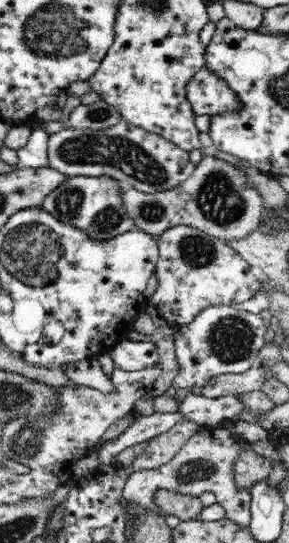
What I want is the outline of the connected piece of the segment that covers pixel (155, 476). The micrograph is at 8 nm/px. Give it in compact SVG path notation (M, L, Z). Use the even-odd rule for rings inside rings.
M218 425L202 426L186 444L180 448L174 459L158 468L134 471L129 474L122 496L129 502L140 504L141 508L163 514L154 503L154 494L164 489L184 495L199 497L204 492L213 492L216 503L224 507L224 518L234 521L242 527L249 527L251 521L251 492L238 489L235 485L235 469L237 450L244 444L240 435L232 434L228 429Z

